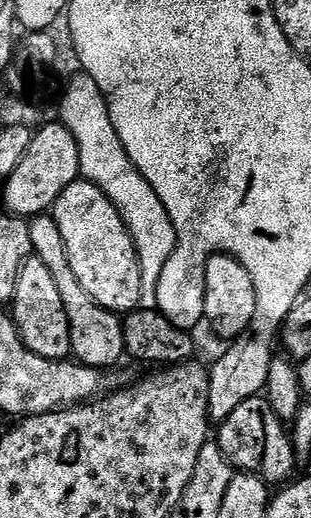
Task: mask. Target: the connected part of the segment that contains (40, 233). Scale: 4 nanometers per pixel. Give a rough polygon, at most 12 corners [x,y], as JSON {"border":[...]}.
{"border":[[52,214],[29,223],[33,255],[55,277],[78,364],[126,358],[122,316],[79,285]]}

